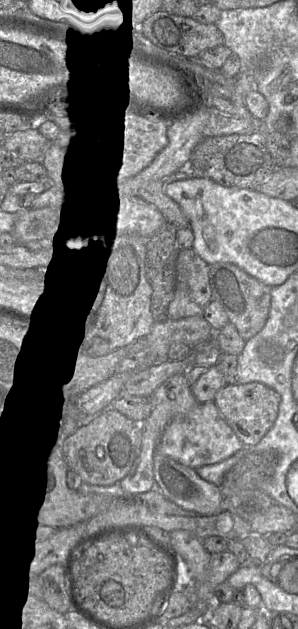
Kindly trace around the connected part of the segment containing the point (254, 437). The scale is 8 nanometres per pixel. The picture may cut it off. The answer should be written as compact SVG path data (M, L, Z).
M260 383L226 384L214 399L221 415L232 427L244 446L257 444L274 425L279 410L280 394L273 388Z

